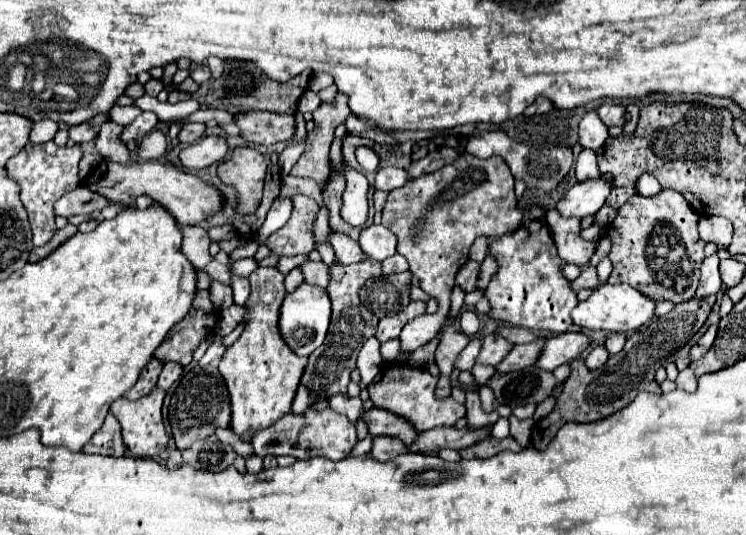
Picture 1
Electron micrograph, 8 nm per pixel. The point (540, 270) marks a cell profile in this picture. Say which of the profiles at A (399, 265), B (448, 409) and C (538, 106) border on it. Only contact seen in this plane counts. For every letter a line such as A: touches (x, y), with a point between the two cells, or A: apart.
A: apart
B: apart
C: apart

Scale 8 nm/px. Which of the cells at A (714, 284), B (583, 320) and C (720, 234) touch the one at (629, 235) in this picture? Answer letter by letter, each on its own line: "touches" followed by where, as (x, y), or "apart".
A: touches (699, 277)
B: touches (633, 288)
C: touches (698, 231)

